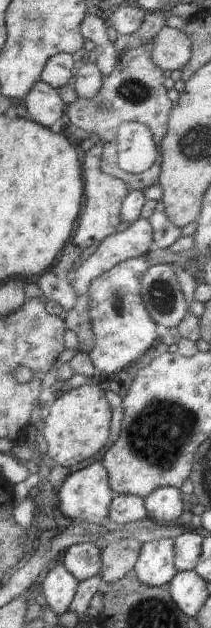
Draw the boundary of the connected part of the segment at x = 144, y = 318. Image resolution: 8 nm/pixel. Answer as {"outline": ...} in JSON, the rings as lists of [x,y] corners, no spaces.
{"outline":[[[145,255],[130,258],[117,263],[111,270],[99,275],[90,283],[88,297],[95,344],[91,349],[87,349],[86,352],[93,361],[93,364],[106,375],[118,373],[128,366],[133,365],[134,362],[142,360],[144,352],[160,340],[158,331],[156,331],[158,324],[148,315],[146,308],[143,306],[140,291],[141,275],[150,266],[145,259]]]}

